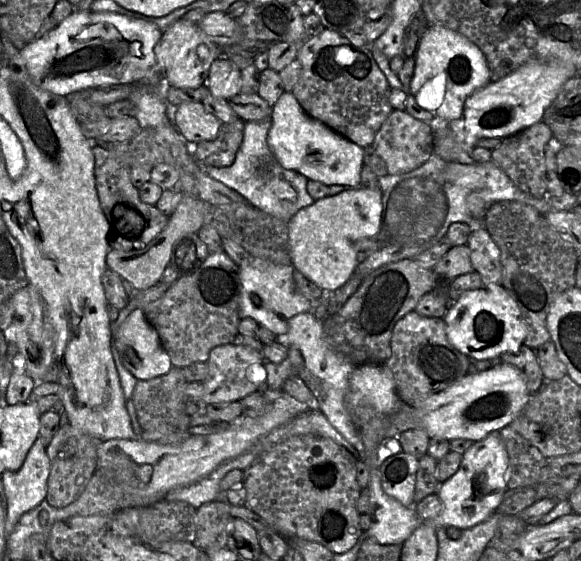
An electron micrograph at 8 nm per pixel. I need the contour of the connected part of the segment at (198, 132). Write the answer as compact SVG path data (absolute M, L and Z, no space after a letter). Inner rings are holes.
M201 102L182 103L176 108L169 107L169 119L190 145L214 140L222 125Z

